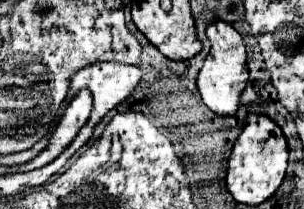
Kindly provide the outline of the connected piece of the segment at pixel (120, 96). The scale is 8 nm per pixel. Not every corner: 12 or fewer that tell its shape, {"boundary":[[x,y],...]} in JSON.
{"boundary":[[86,65],[70,83],[88,87],[94,107],[88,123],[62,155],[56,173],[88,141],[108,111],[130,97],[142,77],[136,65]]}

